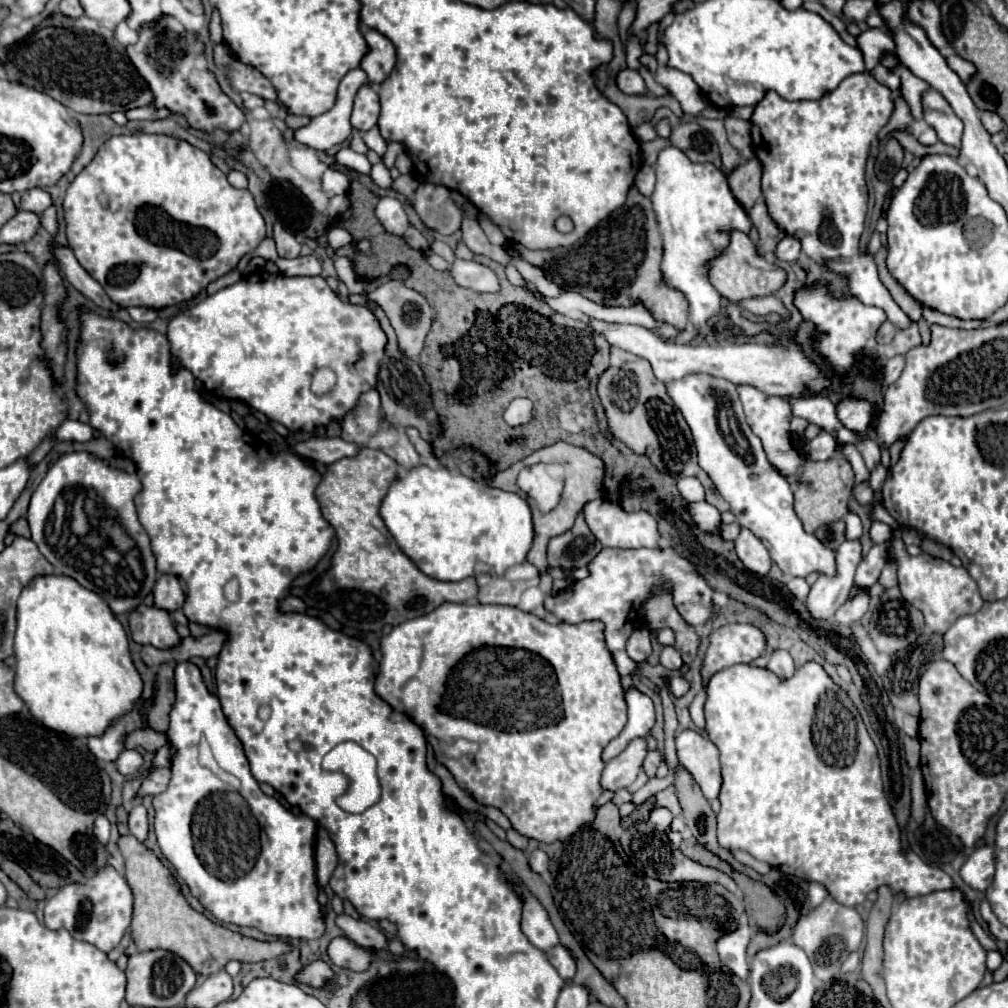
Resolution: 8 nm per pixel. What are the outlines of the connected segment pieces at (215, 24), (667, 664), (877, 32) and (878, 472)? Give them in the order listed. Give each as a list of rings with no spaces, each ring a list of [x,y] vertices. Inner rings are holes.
[[[217,9],[213,10],[210,20],[210,38],[212,38],[212,42],[214,42],[214,44],[222,42],[222,24],[220,14]]]
[[[664,646],[662,656],[660,656],[660,664],[662,664],[664,668],[668,668],[668,670],[680,670],[684,662],[682,662],[682,656],[680,656],[678,648],[674,648],[674,646]]]
[[[880,28],[864,30],[856,40],[858,40],[858,50],[862,52],[866,62],[866,70],[872,70],[872,66],[876,66],[884,54],[894,52],[892,38]]]
[[[879,463],[874,470],[870,472],[870,484],[874,493],[876,494],[877,501],[881,500],[882,497],[882,486],[888,476],[888,471]]]

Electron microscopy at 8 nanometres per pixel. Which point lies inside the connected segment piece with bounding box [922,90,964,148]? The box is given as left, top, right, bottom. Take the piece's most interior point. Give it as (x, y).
(938, 113)

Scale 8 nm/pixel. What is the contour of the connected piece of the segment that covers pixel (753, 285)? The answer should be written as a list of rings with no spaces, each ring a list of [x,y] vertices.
[[[732,230],[730,232],[730,242],[728,246],[714,256],[712,260],[708,260],[708,280],[712,282],[712,286],[730,302],[738,302],[742,298],[754,298],[754,296],[768,296],[772,292],[776,292],[784,280],[786,280],[786,272],[782,268],[778,268],[772,260],[768,258],[760,258],[756,254],[756,246],[754,242],[740,230]]]

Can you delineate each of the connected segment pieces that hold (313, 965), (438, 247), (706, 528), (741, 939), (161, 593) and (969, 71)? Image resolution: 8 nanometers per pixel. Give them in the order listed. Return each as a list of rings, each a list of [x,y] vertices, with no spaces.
[[[314,960],[306,966],[302,966],[296,972],[294,980],[300,984],[308,984],[312,988],[322,988],[322,986],[328,986],[334,982],[334,972],[324,960]]]
[[[436,240],[432,246],[430,246],[438,256],[442,256],[448,264],[452,264],[454,260],[456,260],[456,256],[454,256],[454,252],[452,252],[452,248],[448,246],[448,244],[444,244],[444,242],[440,242],[440,240]]]
[[[704,500],[688,502],[688,512],[702,532],[720,534],[720,512],[712,504],[708,504]]]
[[[740,924],[734,930],[720,934],[720,938],[716,940],[716,950],[718,950],[722,964],[744,980],[748,978],[746,946],[750,942],[750,936],[752,936],[752,930],[746,924]]]
[[[162,574],[154,586],[154,604],[168,612],[182,608],[184,588],[174,574]]]
[[[950,52],[950,54],[946,56],[946,62],[948,62],[948,66],[950,66],[964,82],[970,82],[972,76],[976,74],[974,64],[968,62],[968,60],[964,60],[964,58],[960,58],[956,52]]]

